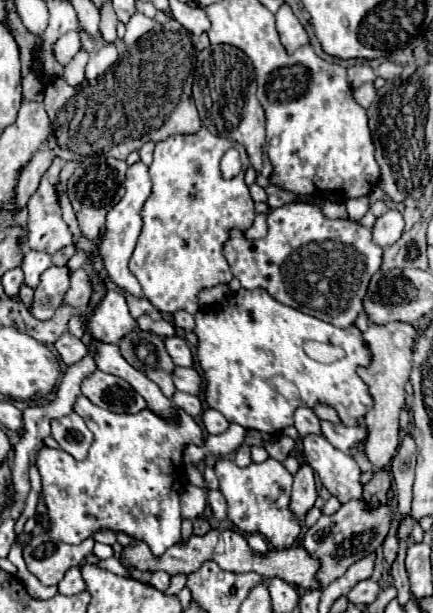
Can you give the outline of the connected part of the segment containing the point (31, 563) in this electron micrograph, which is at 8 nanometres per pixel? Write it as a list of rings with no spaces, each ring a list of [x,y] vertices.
[[[40,533],[24,547],[24,561],[28,571],[36,575],[42,585],[58,585],[64,573],[84,561],[92,547],[94,539],[86,539],[80,545],[68,545],[56,543],[48,533]]]

